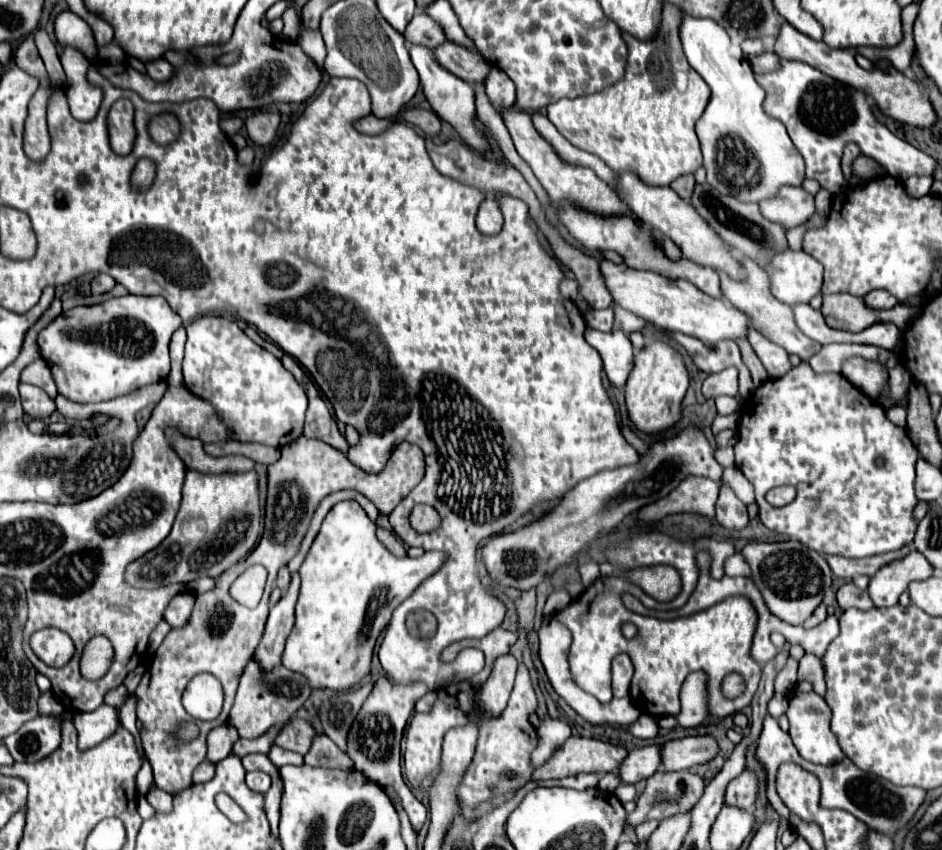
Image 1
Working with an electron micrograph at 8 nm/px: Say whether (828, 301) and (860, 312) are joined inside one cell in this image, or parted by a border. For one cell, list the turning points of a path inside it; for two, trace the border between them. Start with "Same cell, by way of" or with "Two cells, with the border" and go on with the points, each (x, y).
Same cell, by way of (843, 313)

